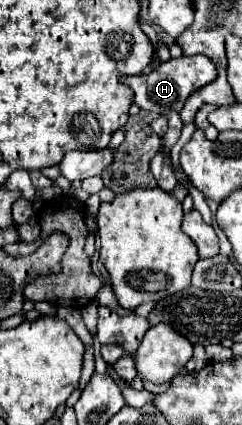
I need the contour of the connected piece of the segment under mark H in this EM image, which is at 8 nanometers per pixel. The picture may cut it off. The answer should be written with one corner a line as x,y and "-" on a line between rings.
181,55
177,59
169,59
169,61
161,63
157,69
153,69
149,73
135,75
135,77
123,77
121,81
133,89
133,93
135,93
133,101
135,101
135,105
139,105
139,109
153,111
159,115
169,115
171,111
181,111
185,99
193,91
211,83
215,77
217,77
217,69
215,69
213,61
207,59
205,55
191,55
191,57

